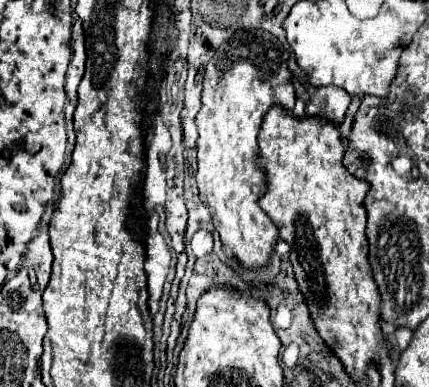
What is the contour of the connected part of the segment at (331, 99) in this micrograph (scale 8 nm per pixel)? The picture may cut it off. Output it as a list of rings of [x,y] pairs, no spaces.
[[[320,87],[316,91],[316,95],[310,99],[308,107],[306,107],[306,115],[316,115],[316,117],[324,117],[334,125],[340,125],[346,109],[350,105],[350,95],[338,87]]]

